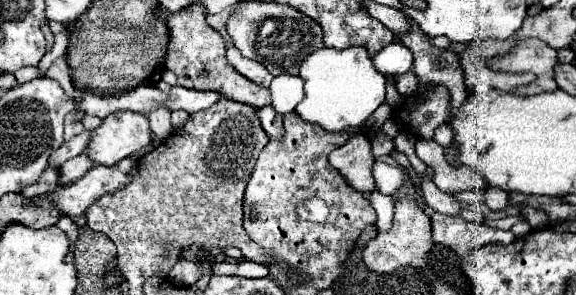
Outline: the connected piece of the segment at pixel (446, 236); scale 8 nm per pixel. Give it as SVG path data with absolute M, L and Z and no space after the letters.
M432 214L432 236L434 242L452 248L458 256L466 256L482 244L510 244L516 236L510 230L496 230L484 224L466 222L460 216Z

